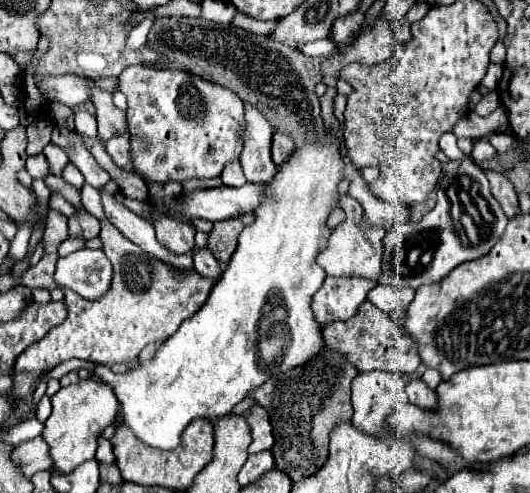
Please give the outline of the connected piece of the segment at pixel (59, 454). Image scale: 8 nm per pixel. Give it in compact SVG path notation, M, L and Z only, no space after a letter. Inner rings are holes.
M90 375L86 381L74 383L70 387L62 387L56 395L52 395L52 415L44 423L44 441L50 445L50 455L54 459L54 467L60 473L74 471L80 463L94 459L98 437L108 425L116 423L118 415L118 399L108 383L100 377Z

